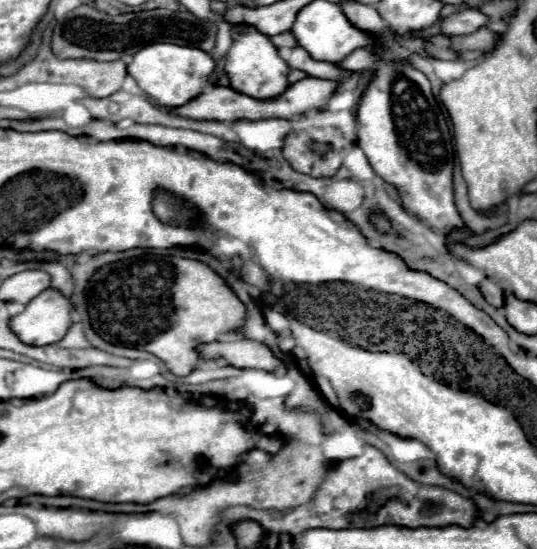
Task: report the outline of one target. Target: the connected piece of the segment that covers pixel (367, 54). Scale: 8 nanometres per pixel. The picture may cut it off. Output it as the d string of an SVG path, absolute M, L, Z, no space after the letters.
M359 48L359 50L351 52L349 56L345 56L341 62L337 62L337 68L351 70L351 72L363 72L363 70L375 68L377 62L379 62L379 56L371 54L371 50L367 50L367 48Z

